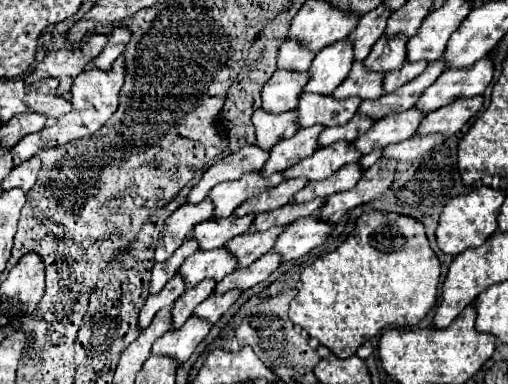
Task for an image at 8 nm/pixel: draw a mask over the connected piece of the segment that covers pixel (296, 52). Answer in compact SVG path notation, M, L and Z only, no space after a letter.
M284 40L280 50L278 50L278 58L276 58L276 68L278 70L296 70L296 72L306 72L308 66L312 64L312 54L304 48L298 46L296 40Z

